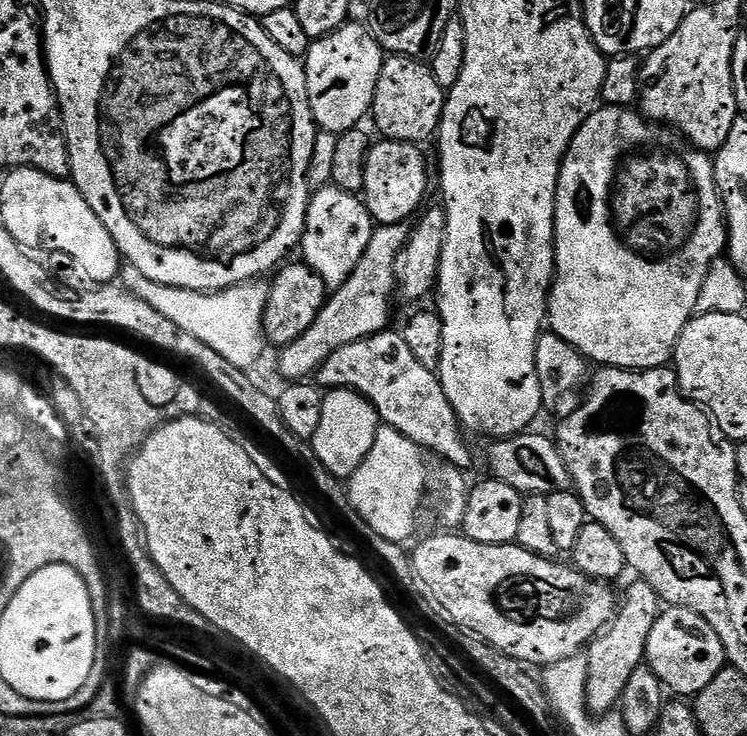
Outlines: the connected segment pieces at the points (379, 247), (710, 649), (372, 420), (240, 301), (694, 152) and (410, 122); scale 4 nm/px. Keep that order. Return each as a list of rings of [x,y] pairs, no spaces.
[[[407,223],[381,224],[373,227],[370,246],[366,246],[366,254],[362,254],[362,262],[358,262],[358,266],[354,266],[354,274],[350,274],[350,278],[346,278],[342,287],[335,289],[325,299],[324,309],[320,311],[318,318],[310,326],[310,330],[306,330],[306,334],[302,334],[302,338],[283,345],[279,349],[280,372],[285,376],[285,381],[307,381],[309,377],[320,371],[326,358],[330,358],[330,354],[334,354],[334,350],[342,350],[342,346],[346,346],[350,342],[358,342],[362,338],[378,334],[389,327],[388,315],[392,312],[392,296],[394,300],[394,293],[397,291],[396,263],[400,258],[401,250],[406,246],[409,231]]]
[[[671,606],[665,607],[654,622],[654,630],[650,630],[650,638],[646,642],[644,659],[661,685],[680,698],[695,698],[726,667],[724,647],[718,634],[710,630],[710,622],[690,610]]]
[[[338,388],[325,395],[318,434],[314,434],[310,447],[330,474],[337,478],[350,478],[358,466],[362,466],[366,454],[370,454],[370,446],[374,446],[376,431],[381,426],[380,415],[365,396],[359,396],[351,388]]]
[[[130,263],[121,267],[118,277],[119,283],[130,294],[142,298],[149,306],[154,306],[158,314],[170,318],[170,322],[176,323],[182,330],[194,334],[211,346],[217,354],[222,354],[226,362],[230,362],[241,370],[252,370],[256,359],[266,349],[264,339],[264,307],[268,301],[265,289],[260,286],[237,286],[224,288],[221,292],[195,292],[194,290],[182,290],[174,286],[162,286],[142,274]]]
[[[597,107],[596,111],[589,116],[587,122],[574,134],[574,138],[568,147],[568,152],[565,154],[564,160],[560,163],[560,177],[558,178],[558,186],[556,187],[556,239],[554,241],[556,245],[556,275],[552,278],[552,291],[548,294],[548,314],[546,320],[550,325],[551,331],[557,332],[562,339],[566,342],[570,342],[570,346],[574,346],[589,361],[597,360],[597,365],[607,366],[609,368],[643,370],[645,368],[663,368],[673,359],[678,338],[696,312],[699,290],[702,288],[708,268],[716,259],[723,257],[726,252],[727,225],[724,218],[724,207],[720,202],[720,195],[716,190],[716,175],[712,169],[713,163],[713,157],[709,155],[709,153],[691,147],[683,136],[673,132],[671,128],[665,128],[645,118],[639,111],[633,110],[632,108]]]
[[[389,55],[374,86],[370,120],[376,123],[379,135],[385,140],[423,145],[424,140],[437,135],[445,99],[446,89],[438,86],[431,67],[423,59]]]

